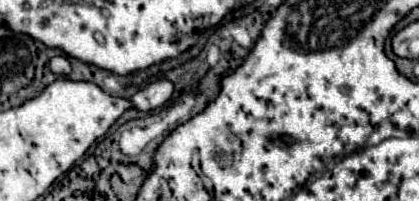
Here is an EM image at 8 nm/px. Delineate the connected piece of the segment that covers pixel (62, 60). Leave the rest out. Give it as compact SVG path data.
M56 55L54 59L50 59L50 71L56 73L56 75L64 75L64 77L68 77L70 71L72 71L68 57L66 57L66 55Z

